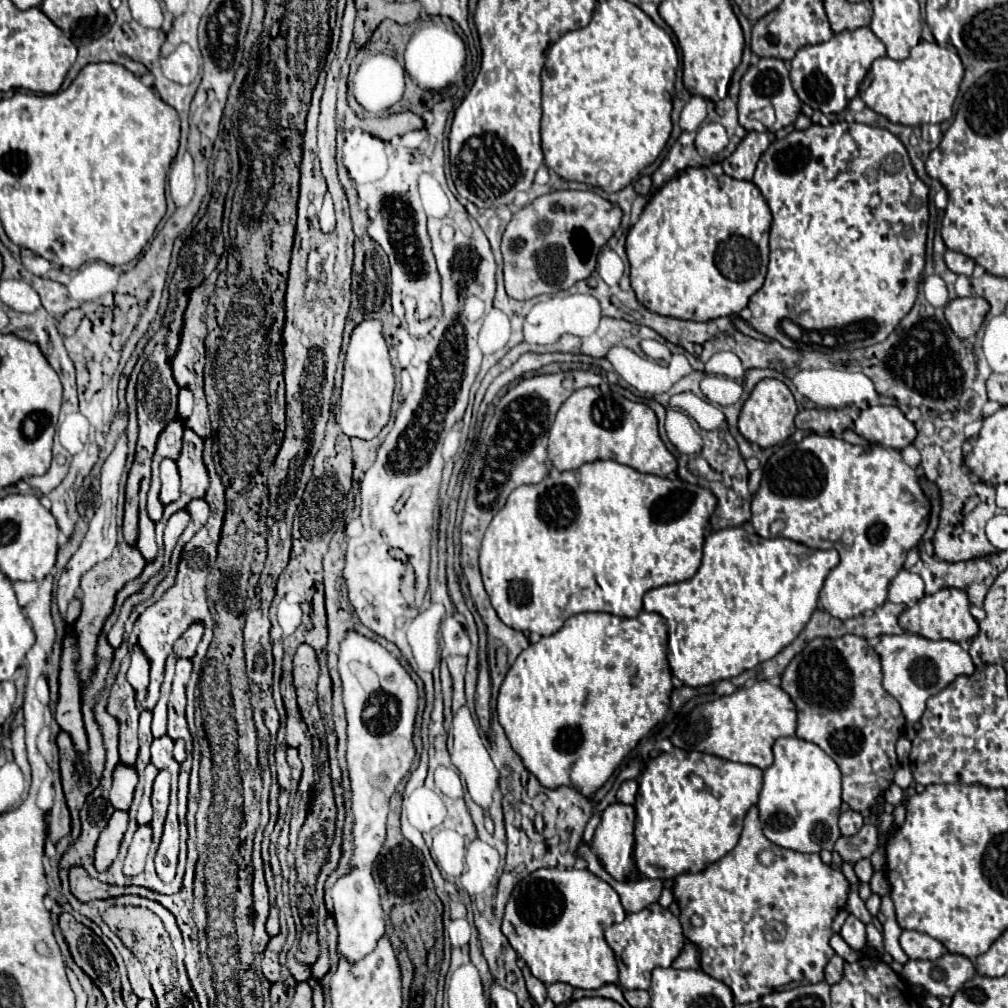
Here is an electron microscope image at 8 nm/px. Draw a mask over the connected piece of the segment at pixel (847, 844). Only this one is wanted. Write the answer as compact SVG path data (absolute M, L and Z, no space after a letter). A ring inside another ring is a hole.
M866 824L854 836L840 836L834 844L834 852L838 852L838 856L844 862L854 866L858 860L870 858L876 846L878 846L878 830L876 826Z

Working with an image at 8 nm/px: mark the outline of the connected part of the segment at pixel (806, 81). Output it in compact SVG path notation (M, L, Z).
M856 28L852 32L844 30L834 34L828 42L808 44L796 52L790 70L792 86L804 104L824 114L838 114L858 94L860 82L864 80L872 62L880 56L886 56L886 48L870 28Z

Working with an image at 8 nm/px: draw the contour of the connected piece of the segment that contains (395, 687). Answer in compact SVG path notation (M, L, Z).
M350 632L340 646L338 662L344 684L344 706L348 718L348 770L352 780L352 812L354 812L354 858L352 872L340 878L332 888L334 920L338 926L338 948L342 956L354 964L376 948L384 936L384 914L378 888L372 878L372 862L376 860L384 836L388 800L396 784L410 770L414 760L412 730L418 712L418 690L400 662L378 642L358 632Z

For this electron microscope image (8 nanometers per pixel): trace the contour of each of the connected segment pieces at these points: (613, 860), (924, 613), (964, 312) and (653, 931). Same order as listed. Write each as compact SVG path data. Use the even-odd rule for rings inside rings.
M610 804L602 812L602 822L592 838L592 850L604 870L618 882L630 880L634 866L634 806Z
M944 588L936 594L924 596L922 602L918 600L916 606L906 608L900 614L900 626L912 634L920 634L930 640L952 640L952 642L962 642L962 640L972 640L978 634L978 622L970 614L970 602L964 590L958 588Z
M970 296L970 298L956 298L948 302L944 314L958 338L972 338L978 332L988 310L990 304L984 298Z
M658 902L650 904L648 908L642 908L640 912L628 914L626 920L620 924L612 924L610 928L606 928L604 936L618 960L618 972L620 972L618 982L626 990L650 988L652 968L656 966L668 968L684 948L684 934L680 920L670 910L662 908Z

